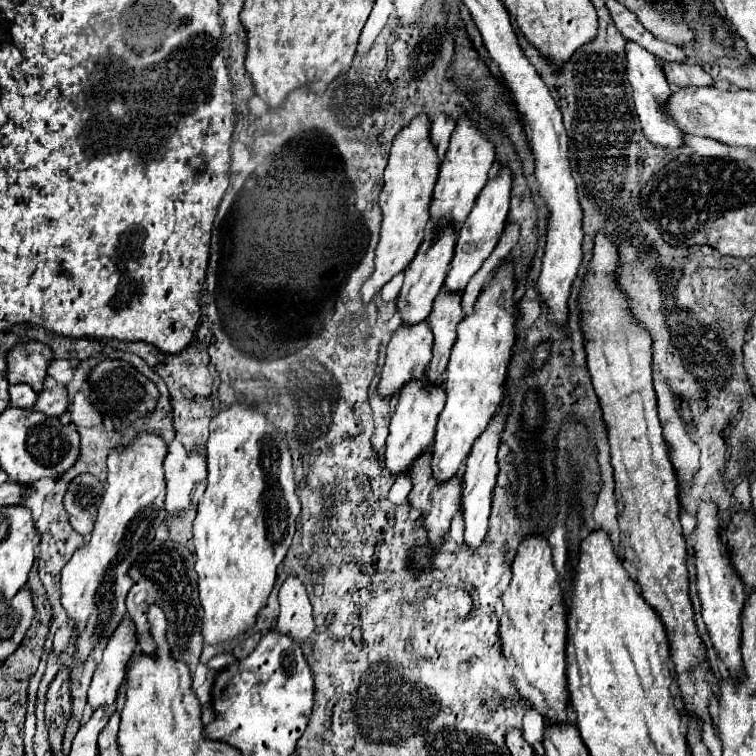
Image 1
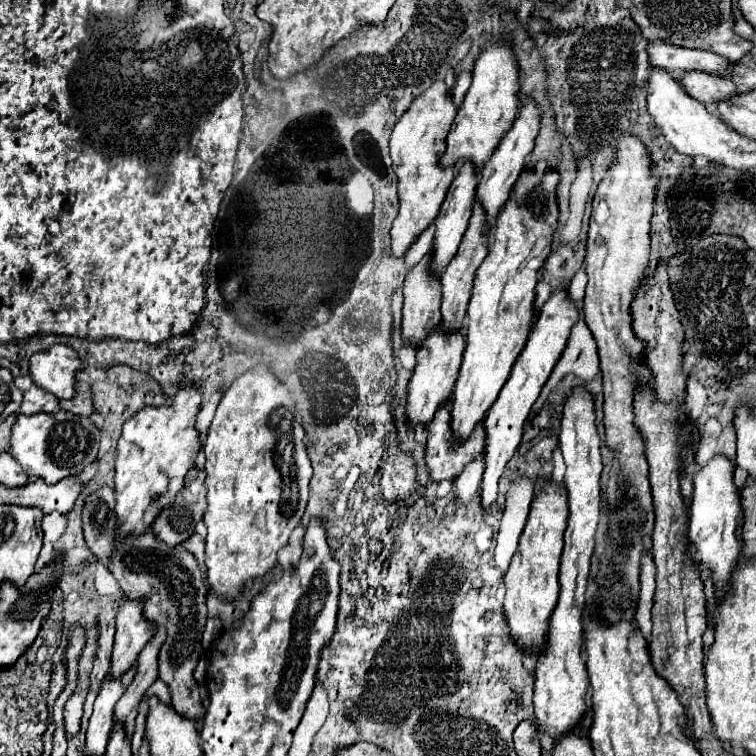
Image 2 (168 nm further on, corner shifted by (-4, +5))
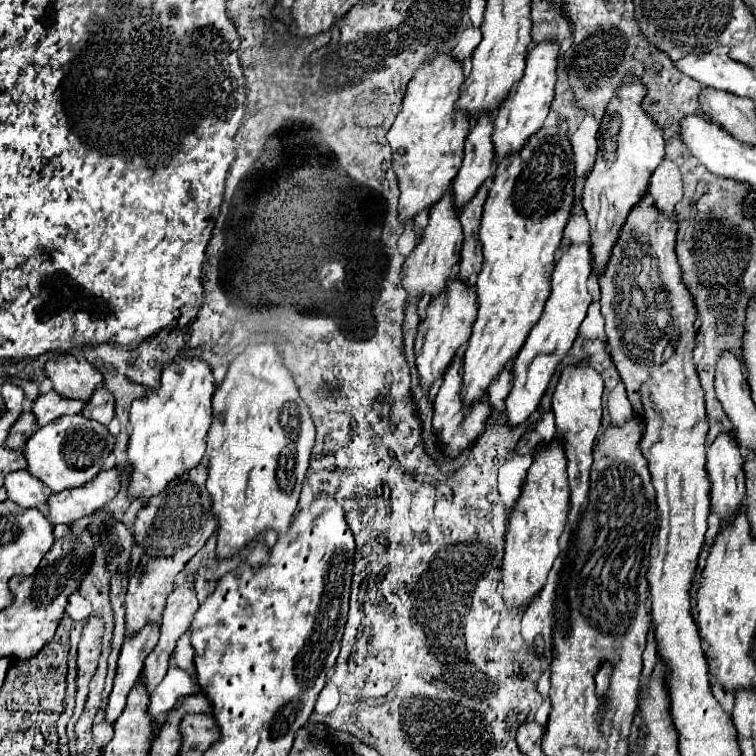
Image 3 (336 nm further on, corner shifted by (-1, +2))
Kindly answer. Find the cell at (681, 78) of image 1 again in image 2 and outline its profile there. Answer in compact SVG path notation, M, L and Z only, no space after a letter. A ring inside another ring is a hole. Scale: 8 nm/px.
M686 72L682 78L682 86L692 98L706 106L712 106L720 100L730 100L740 94L730 78L720 78L704 72Z

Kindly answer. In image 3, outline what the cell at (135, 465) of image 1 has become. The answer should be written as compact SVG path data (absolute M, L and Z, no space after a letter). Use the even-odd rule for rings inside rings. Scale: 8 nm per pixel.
M183 359L169 363L161 373L161 387L147 397L133 401L129 423L133 427L127 461L131 475L127 495L147 505L151 497L165 491L165 487L179 475L193 469L205 453L205 435L211 425L211 397L213 373L201 359Z

